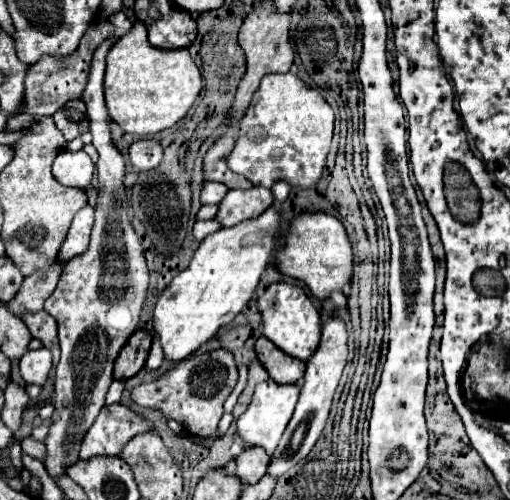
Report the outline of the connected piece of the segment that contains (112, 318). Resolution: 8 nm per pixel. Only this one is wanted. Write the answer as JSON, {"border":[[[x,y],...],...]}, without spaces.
{"border":[[[104,41],[96,49],[92,57],[88,85],[82,95],[86,103],[86,115],[90,121],[90,133],[94,137],[92,145],[100,155],[96,163],[100,187],[98,187],[96,221],[92,227],[90,247],[82,255],[72,257],[64,265],[58,287],[44,303],[44,311],[50,313],[58,323],[58,337],[62,349],[62,357],[54,377],[56,411],[52,415],[50,433],[44,441],[48,449],[48,459],[44,465],[52,477],[64,473],[66,465],[78,459],[78,449],[86,433],[86,427],[94,423],[94,417],[104,405],[106,391],[114,381],[112,375],[114,359],[122,349],[122,345],[138,327],[150,277],[140,239],[134,233],[128,217],[128,199],[126,199],[126,189],[122,185],[124,157],[114,147],[108,129],[102,79],[106,69],[104,59],[110,45],[112,41]]]}

